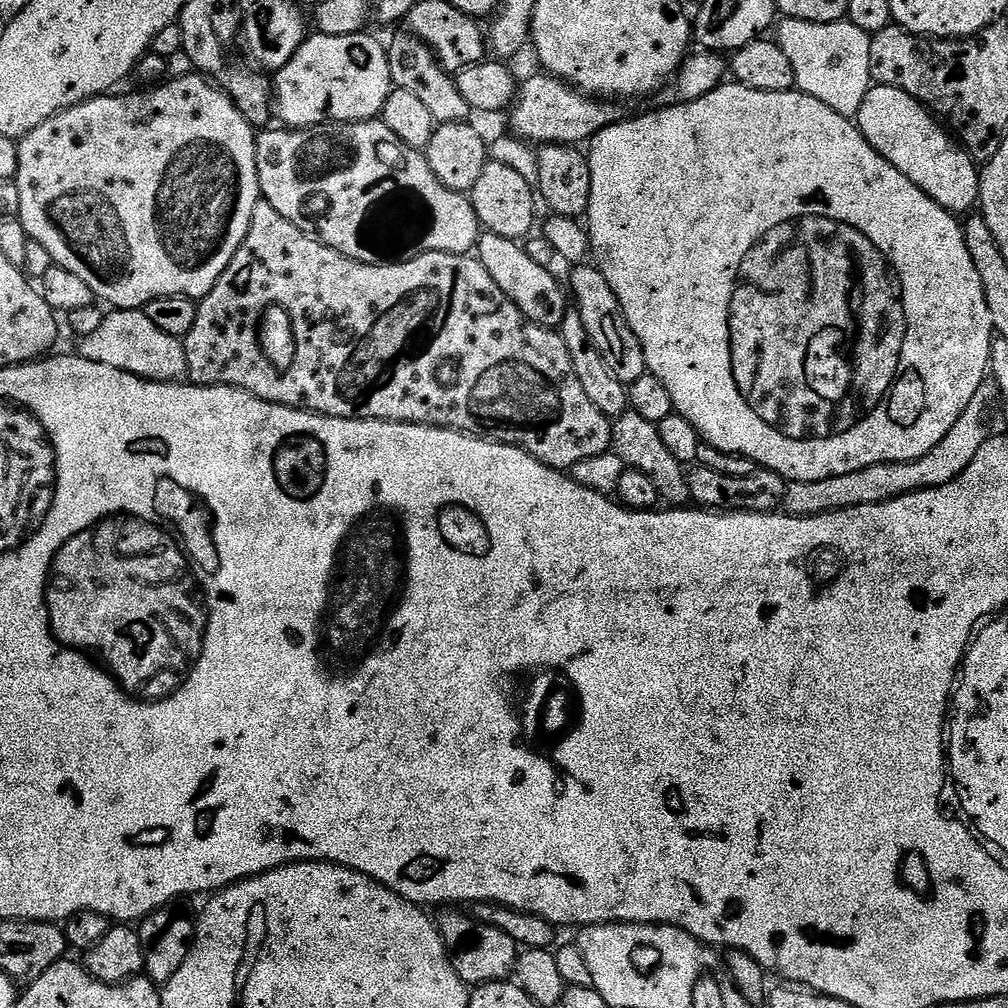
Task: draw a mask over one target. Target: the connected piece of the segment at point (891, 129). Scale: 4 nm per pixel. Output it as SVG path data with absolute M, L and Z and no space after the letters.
M874 86L866 94L866 102L862 102L862 110L854 120L870 146L890 166L906 174L918 190L938 202L938 206L953 214L968 214L977 207L980 174L976 161L945 131L941 121L910 94L894 86Z

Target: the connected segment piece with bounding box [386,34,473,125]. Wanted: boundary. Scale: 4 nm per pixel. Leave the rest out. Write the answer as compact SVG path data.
M403 35L394 37L392 45L389 43L386 48L392 87L401 88L418 97L427 107L430 118L436 120L437 125L465 123L473 115L473 111L466 98L458 94L455 79L446 69L440 67L436 55L417 36Z

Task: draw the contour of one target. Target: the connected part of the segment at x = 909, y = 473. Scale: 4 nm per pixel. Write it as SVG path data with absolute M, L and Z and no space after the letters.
M986 382L978 386L978 394L970 398L970 406L954 422L950 434L917 460L898 462L897 464L875 464L866 470L858 470L854 474L842 474L838 478L822 478L822 482L791 482L784 489L783 511L790 516L817 516L827 512L837 512L839 508L854 506L874 506L911 492L921 492L923 488L946 486L954 478L974 462L978 450L990 439L988 432L988 403L995 401L998 389L995 383Z

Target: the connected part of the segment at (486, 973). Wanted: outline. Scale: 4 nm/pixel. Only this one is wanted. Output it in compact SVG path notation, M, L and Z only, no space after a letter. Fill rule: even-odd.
M448 910L441 920L438 920L440 937L454 957L456 972L462 982L469 986L489 984L495 980L508 980L516 971L518 946L510 934L502 934L502 930L492 924L481 924L471 915L463 916L463 911Z

